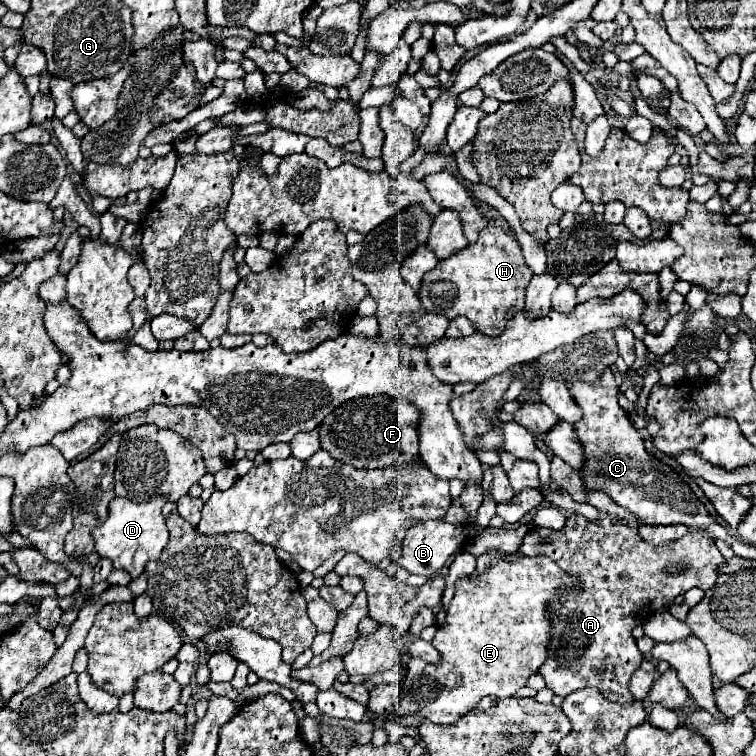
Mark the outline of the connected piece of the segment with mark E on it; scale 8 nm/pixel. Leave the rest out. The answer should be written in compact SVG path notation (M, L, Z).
M523 556L515 560L495 558L477 578L457 580L445 624L437 628L431 640L441 660L429 664L411 658L401 682L397 712L405 728L417 728L425 718L421 712L405 712L409 702L421 700L421 706L431 706L431 722L435 724L453 724L471 712L485 696L515 696L549 656L553 636L551 620L555 616L551 608L553 602L561 602L567 594L579 594L581 590L581 580L563 572L547 556Z

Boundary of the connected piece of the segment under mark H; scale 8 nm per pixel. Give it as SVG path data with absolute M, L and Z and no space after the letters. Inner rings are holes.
M489 224L481 230L481 236L477 238L475 244L469 244L467 248L451 254L445 260L439 260L437 266L423 276L423 282L421 282L421 288L417 294L419 294L421 304L427 310L431 310L433 314L443 314L449 320L457 318L457 316L465 316L475 324L475 328L479 332L483 332L487 336L499 336L503 332L507 320L511 320L517 312L523 310L525 288L527 288L531 278L533 278L533 272L525 264L521 248L519 248L517 240L513 238L513 234L505 232L499 226Z

